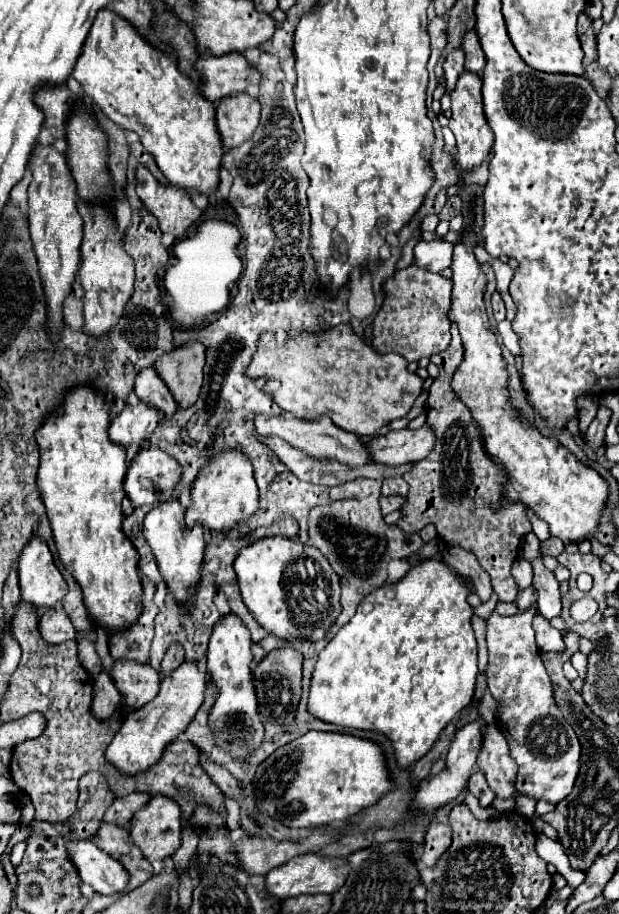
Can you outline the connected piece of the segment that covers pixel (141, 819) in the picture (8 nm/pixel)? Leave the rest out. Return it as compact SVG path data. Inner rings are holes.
M160 794L152 796L144 810L134 814L130 838L150 864L164 862L180 848L180 818L182 812L178 804L172 798Z

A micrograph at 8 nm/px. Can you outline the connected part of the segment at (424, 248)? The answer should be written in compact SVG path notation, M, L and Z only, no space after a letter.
M420 240L414 248L414 262L430 272L442 272L446 268L450 268L452 264L452 252L454 252L454 244L452 242L426 242Z

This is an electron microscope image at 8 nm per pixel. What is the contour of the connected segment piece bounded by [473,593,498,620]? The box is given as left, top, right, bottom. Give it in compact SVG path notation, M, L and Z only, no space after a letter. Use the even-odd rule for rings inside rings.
M492 593L492 596L490 597L489 601L481 604L478 607L473 608L474 614L477 614L479 617L485 620L488 619L488 617L495 609L497 600L498 597L496 596L496 593Z

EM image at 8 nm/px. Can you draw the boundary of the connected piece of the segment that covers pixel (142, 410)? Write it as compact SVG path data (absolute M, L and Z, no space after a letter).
M132 400L124 406L122 414L110 424L110 440L122 448L134 446L142 450L142 444L148 442L156 426L160 424L160 414L146 406L142 400Z

